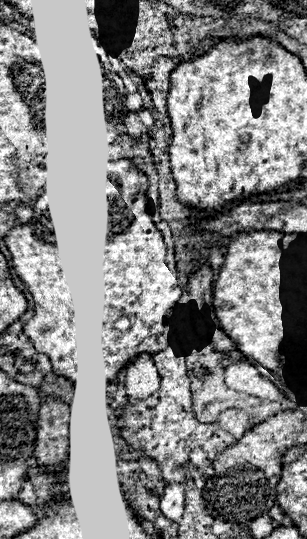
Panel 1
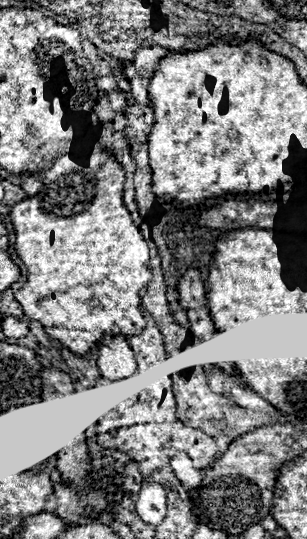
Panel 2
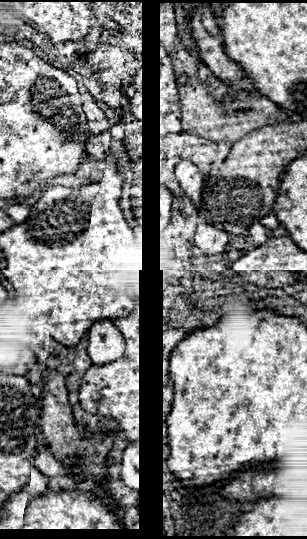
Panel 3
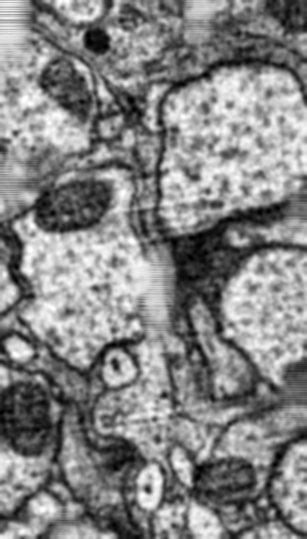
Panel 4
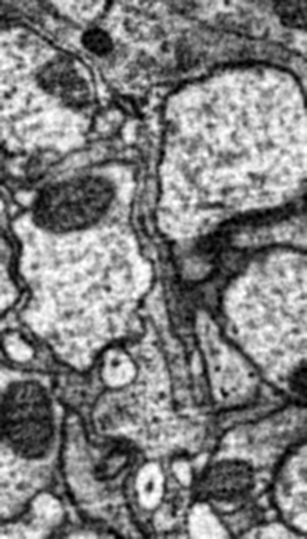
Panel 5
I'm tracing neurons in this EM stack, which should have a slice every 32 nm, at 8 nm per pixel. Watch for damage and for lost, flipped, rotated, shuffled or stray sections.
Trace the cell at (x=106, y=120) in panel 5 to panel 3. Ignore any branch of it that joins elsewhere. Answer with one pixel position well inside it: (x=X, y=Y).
(x=98, y=146)

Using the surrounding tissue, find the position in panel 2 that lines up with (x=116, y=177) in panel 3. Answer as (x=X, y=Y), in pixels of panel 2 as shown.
(x=120, y=169)

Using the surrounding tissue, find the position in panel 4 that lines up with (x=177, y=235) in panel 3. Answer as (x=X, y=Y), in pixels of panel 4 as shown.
(x=169, y=516)

